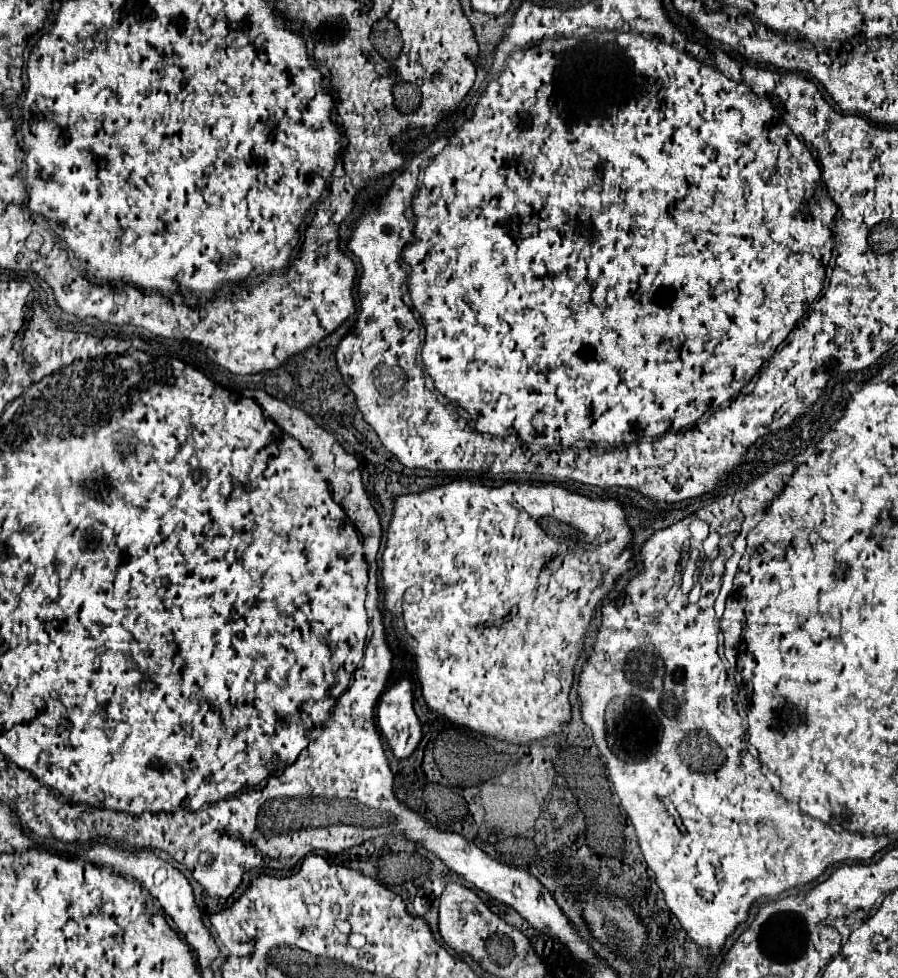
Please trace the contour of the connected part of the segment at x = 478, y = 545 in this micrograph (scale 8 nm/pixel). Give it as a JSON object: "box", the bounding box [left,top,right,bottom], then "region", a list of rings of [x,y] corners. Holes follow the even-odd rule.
{"box":[382,480,636,746],"region":[[[454,480],[450,484],[444,484],[444,486],[436,486],[436,488],[430,488],[426,492],[418,492],[418,494],[404,494],[404,496],[398,496],[394,498],[394,522],[390,522],[390,528],[388,528],[388,542],[386,542],[386,550],[382,554],[384,558],[384,568],[382,568],[382,584],[384,584],[384,610],[386,612],[394,612],[396,610],[396,602],[400,602],[400,608],[404,612],[404,628],[406,632],[414,638],[416,642],[416,648],[412,650],[412,656],[416,660],[416,674],[418,674],[418,680],[420,680],[420,686],[422,686],[422,696],[428,704],[428,708],[440,716],[444,716],[448,722],[456,724],[456,726],[462,726],[474,734],[480,734],[484,738],[496,738],[496,740],[502,740],[502,742],[508,742],[508,744],[514,744],[514,746],[530,746],[532,742],[538,742],[538,740],[544,740],[544,738],[550,738],[550,736],[558,736],[562,734],[562,728],[570,722],[570,716],[572,716],[572,704],[570,704],[570,688],[574,684],[574,666],[576,666],[576,660],[582,656],[582,652],[586,650],[584,642],[586,642],[586,634],[588,634],[588,626],[596,614],[596,606],[602,604],[602,600],[614,590],[616,586],[616,580],[622,576],[628,570],[632,570],[636,566],[634,562],[634,552],[632,552],[632,528],[628,526],[628,518],[626,518],[626,510],[624,510],[624,504],[620,500],[604,500],[604,498],[588,498],[584,494],[576,494],[576,492],[570,492],[570,490],[564,490],[560,486],[528,486],[528,484],[504,484],[504,486],[498,486],[498,488],[488,488],[488,486],[480,486],[480,484],[470,484],[468,480]],[[434,512],[454,512],[452,516],[434,516]]]}

